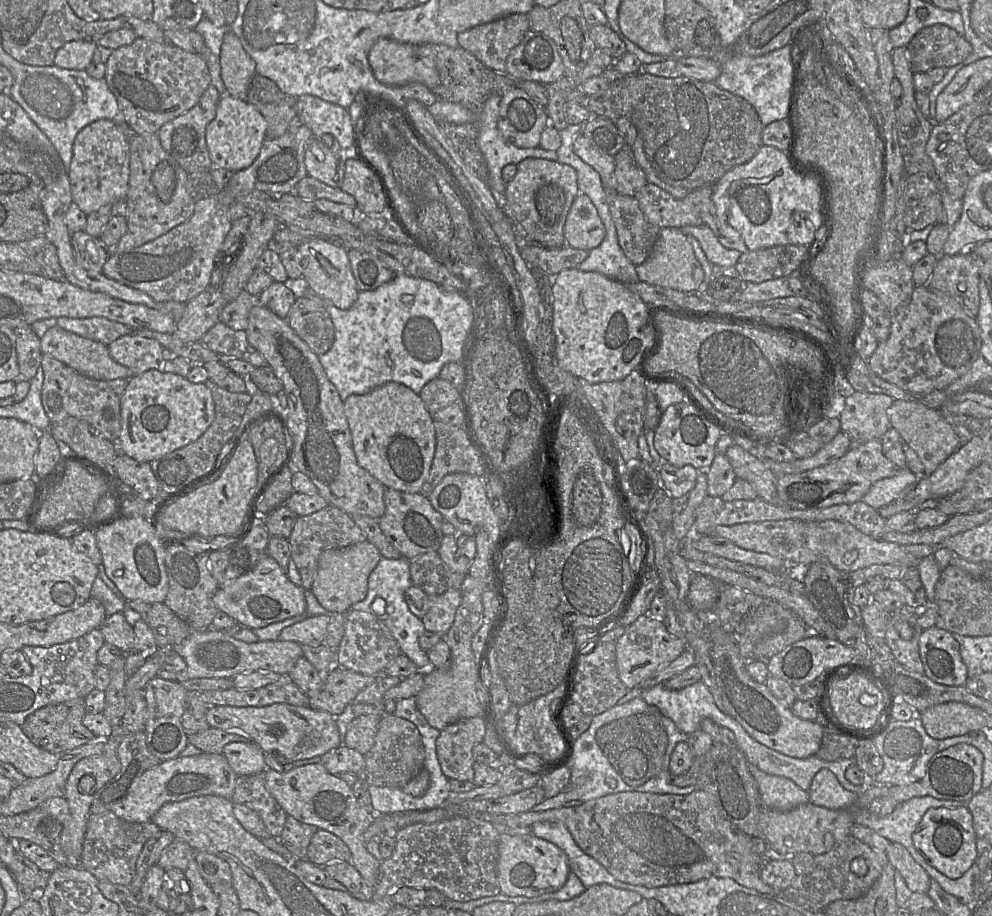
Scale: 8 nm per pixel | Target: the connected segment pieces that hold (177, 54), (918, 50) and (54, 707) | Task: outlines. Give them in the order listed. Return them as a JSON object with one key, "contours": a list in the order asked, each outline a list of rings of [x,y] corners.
{"contours":[[[[141,37],[112,50],[105,63],[104,79],[133,134],[157,133],[162,125],[195,106],[211,84],[208,67],[200,55],[169,42]]],[[[944,24],[924,27],[911,39],[906,49],[913,73],[953,67],[972,52],[966,38]]],[[[84,698],[47,705],[27,716],[21,729],[30,741],[39,748],[60,754],[98,740],[94,733],[83,724],[86,713]]]]}

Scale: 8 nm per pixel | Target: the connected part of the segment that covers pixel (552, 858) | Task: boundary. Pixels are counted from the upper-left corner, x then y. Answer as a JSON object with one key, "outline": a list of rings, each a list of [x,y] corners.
{"outline":[[[533,834],[499,835],[497,880],[500,893],[533,897],[555,892],[566,883],[570,871],[567,855],[555,844]]]}

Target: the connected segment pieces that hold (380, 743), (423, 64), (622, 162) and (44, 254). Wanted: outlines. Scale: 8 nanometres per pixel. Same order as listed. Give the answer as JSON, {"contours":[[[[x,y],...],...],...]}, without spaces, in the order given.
{"contours":[[[[387,714],[379,723],[373,747],[364,755],[365,767],[357,775],[369,785],[402,788],[411,781],[425,766],[425,749],[416,725],[411,721]]],[[[379,38],[368,53],[375,78],[389,86],[422,83],[430,90],[438,89],[439,75],[434,61],[428,57],[417,57],[415,47],[409,43]]],[[[623,147],[615,156],[615,168],[608,180],[608,188],[617,193],[635,197],[648,183],[646,175],[638,166],[631,147]]],[[[45,236],[34,237],[19,244],[22,244],[26,253],[40,265],[43,277],[66,280],[59,264],[57,249]]]]}

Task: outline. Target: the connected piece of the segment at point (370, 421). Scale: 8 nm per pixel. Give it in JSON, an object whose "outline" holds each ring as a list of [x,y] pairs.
{"outline":[[[386,382],[367,394],[352,394],[343,401],[352,447],[358,464],[384,487],[419,493],[435,452],[433,415],[409,387]]]}

